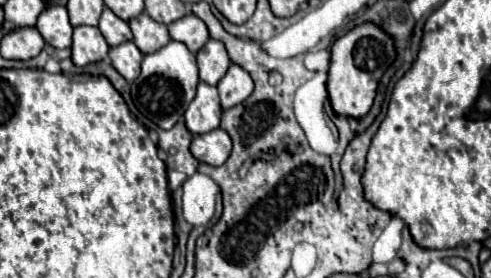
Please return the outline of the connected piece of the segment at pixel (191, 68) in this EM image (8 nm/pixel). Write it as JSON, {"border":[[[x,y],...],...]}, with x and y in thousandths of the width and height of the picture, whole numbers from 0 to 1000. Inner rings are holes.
{"border":[[[346,147],[330,176],[293,198],[289,263],[269,299],[269,363],[281,385],[281,399],[305,435],[314,435],[322,457],[350,464],[375,421],[379,385],[399,349],[399,306],[403,306],[399,198],[383,183],[375,155]]]}

